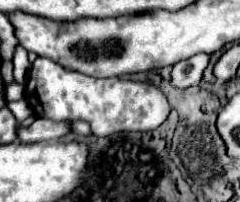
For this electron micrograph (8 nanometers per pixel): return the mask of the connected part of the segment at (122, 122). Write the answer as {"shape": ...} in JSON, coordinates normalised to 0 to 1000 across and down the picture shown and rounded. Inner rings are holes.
{"shape":[[[158,282],[142,302],[108,411],[108,500],[133,520],[158,579],[225,599],[358,599],[400,678],[500,649],[633,649],[667,629],[708,559],[683,460],[642,421],[492,381],[367,381],[292,342],[258,342],[258,322],[208,302],[200,282]]]}

